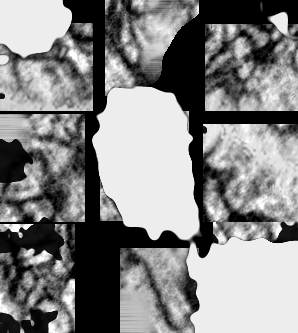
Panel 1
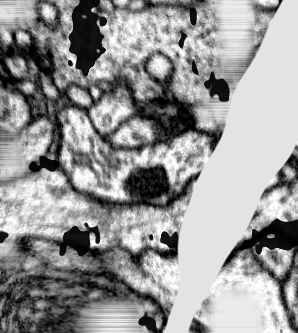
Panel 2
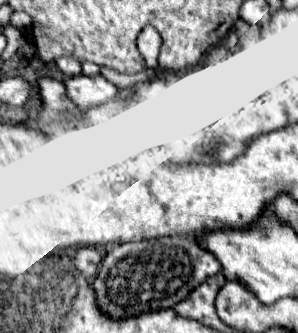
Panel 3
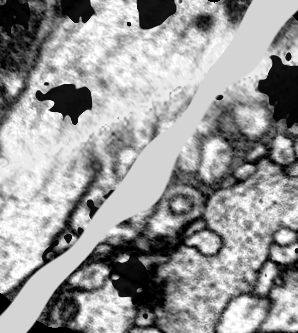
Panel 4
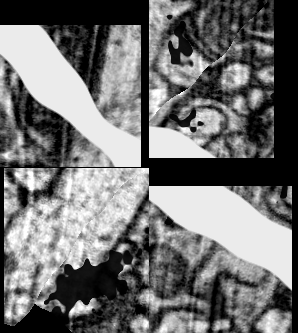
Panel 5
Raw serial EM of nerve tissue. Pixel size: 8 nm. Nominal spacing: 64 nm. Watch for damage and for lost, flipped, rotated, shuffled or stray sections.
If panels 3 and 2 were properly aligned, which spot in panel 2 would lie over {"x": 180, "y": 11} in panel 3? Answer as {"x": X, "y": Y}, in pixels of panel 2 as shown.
{"x": 194, "y": 47}

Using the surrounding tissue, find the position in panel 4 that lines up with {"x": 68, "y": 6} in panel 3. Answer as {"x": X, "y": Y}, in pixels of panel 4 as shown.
{"x": 283, "y": 201}

